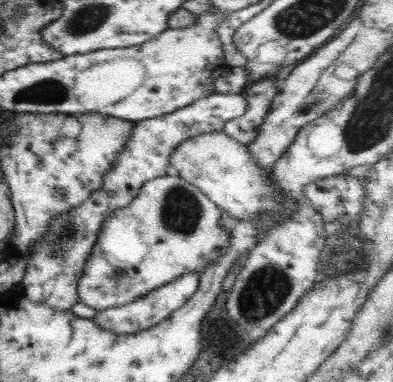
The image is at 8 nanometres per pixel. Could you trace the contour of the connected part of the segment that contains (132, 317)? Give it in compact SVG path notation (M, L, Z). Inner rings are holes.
M185 273L177 278L167 282L166 285L160 286L142 297L136 298L133 302L128 302L123 306L114 306L97 311L92 319L99 327L110 330L117 334L133 334L140 330L147 330L152 326L159 325L165 318L169 317L172 312L181 308L191 298L198 289L200 275L197 273Z

